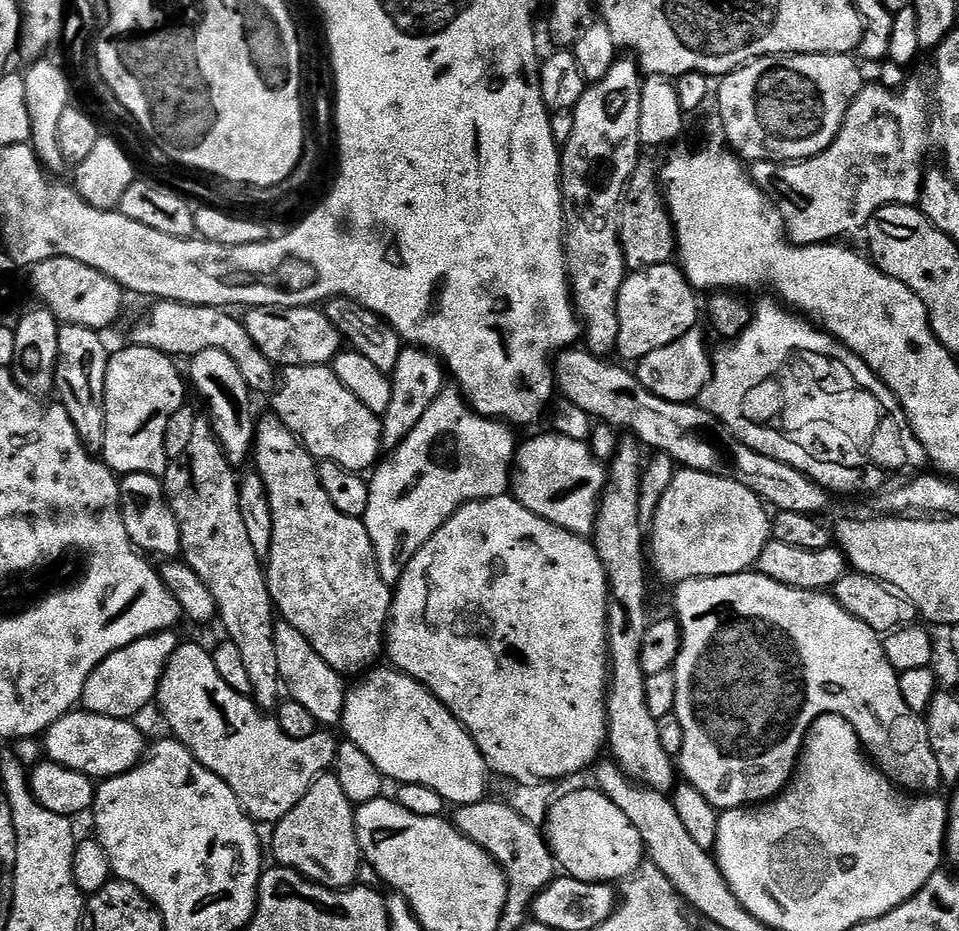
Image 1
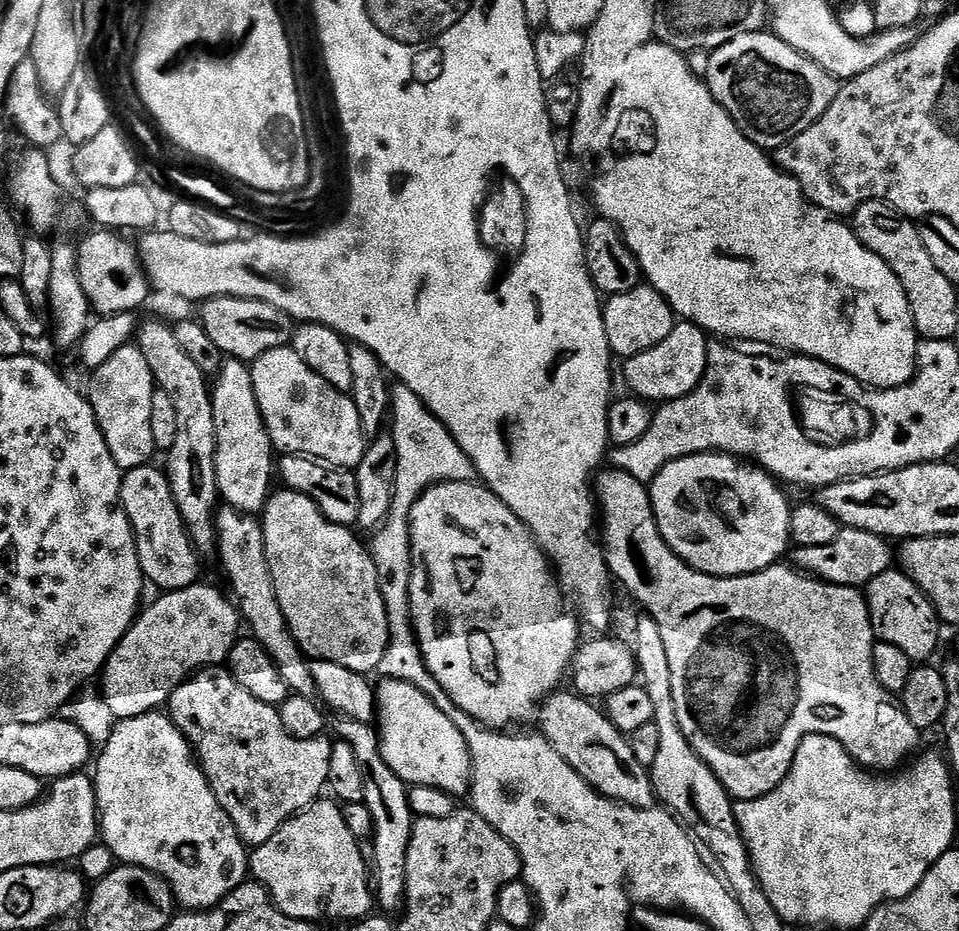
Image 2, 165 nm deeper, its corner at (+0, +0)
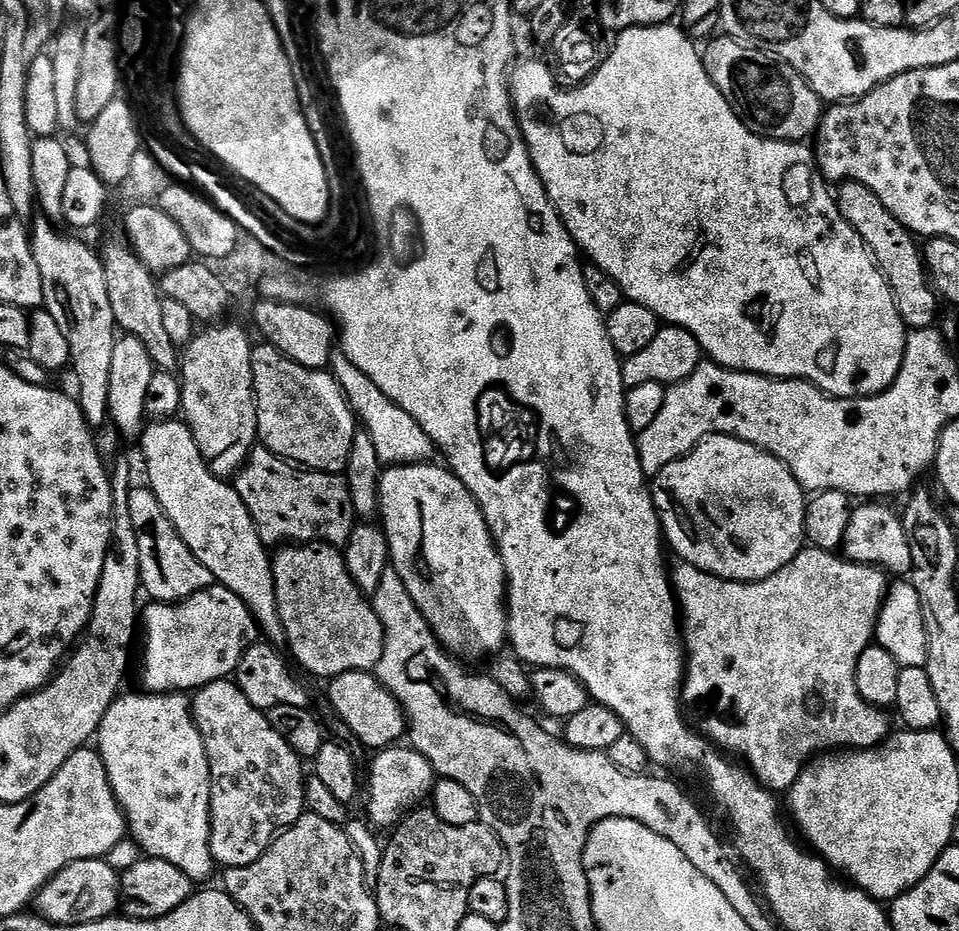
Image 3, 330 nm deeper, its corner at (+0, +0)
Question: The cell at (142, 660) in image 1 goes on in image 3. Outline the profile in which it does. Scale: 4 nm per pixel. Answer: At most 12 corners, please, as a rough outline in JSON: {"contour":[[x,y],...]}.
{"contour":[[213,586],[142,612],[145,693],[235,673],[248,608]]}

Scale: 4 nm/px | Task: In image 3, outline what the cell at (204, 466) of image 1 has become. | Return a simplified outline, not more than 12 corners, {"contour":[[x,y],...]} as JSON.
{"contour":[[127,243],[102,248],[110,310],[153,369],[176,372],[158,280]]}

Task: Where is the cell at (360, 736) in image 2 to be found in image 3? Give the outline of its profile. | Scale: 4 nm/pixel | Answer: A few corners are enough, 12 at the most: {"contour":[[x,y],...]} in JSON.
{"contour":[[179,419],[138,443],[147,487],[219,587],[283,645],[270,552]]}

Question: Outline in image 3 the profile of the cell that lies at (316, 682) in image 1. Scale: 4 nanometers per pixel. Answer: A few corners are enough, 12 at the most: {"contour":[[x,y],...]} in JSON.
{"contour":[[372,672],[331,677],[328,700],[373,750],[406,732],[404,710]]}

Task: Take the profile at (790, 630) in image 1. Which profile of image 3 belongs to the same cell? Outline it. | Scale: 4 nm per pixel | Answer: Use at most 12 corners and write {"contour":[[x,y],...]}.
{"contour":[[677,563],[687,719],[777,794],[889,739],[885,573]]}

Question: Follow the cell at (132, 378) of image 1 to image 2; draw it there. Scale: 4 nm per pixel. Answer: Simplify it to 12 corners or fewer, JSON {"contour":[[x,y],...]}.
{"contour":[[135,343],[92,373],[86,399],[121,470],[156,452],[156,379]]}

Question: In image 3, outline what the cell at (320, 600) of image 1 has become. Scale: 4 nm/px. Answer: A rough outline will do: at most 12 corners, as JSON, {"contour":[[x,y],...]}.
{"contour":[[343,551],[272,560],[286,648],[312,676],[372,672],[384,627]]}

